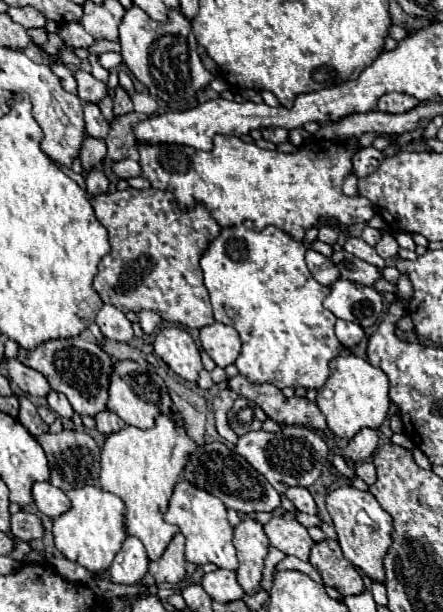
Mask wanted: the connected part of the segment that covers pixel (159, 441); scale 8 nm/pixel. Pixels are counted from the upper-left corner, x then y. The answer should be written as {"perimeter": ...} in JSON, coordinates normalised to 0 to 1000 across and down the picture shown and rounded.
{"perimeter":[[[397,667],[384,673],[361,673],[343,703],[280,696],[275,703],[253,706],[235,722],[226,752],[226,794],[280,817],[284,869],[321,882],[339,915],[361,912],[402,869],[393,856],[370,853],[370,840],[379,833],[379,817],[397,784],[406,781],[411,765],[420,761],[420,752],[438,732],[447,729],[424,712],[415,683]]]}

